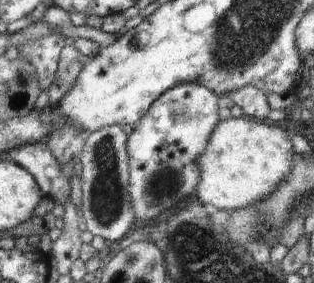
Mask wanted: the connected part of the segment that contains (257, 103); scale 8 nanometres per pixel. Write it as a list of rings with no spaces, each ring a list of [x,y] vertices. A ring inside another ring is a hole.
[[[245,85],[241,89],[235,89],[233,93],[225,93],[220,96],[221,102],[233,101],[235,106],[243,110],[243,115],[254,119],[265,119],[271,111],[267,97],[253,85]]]

